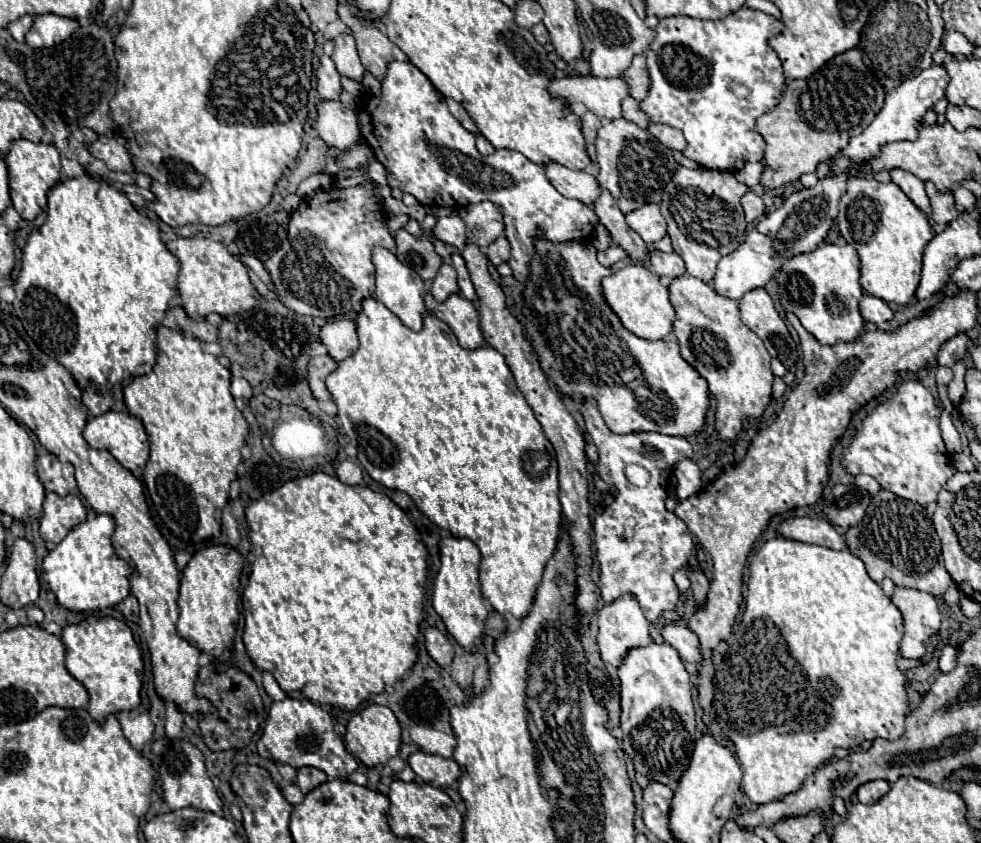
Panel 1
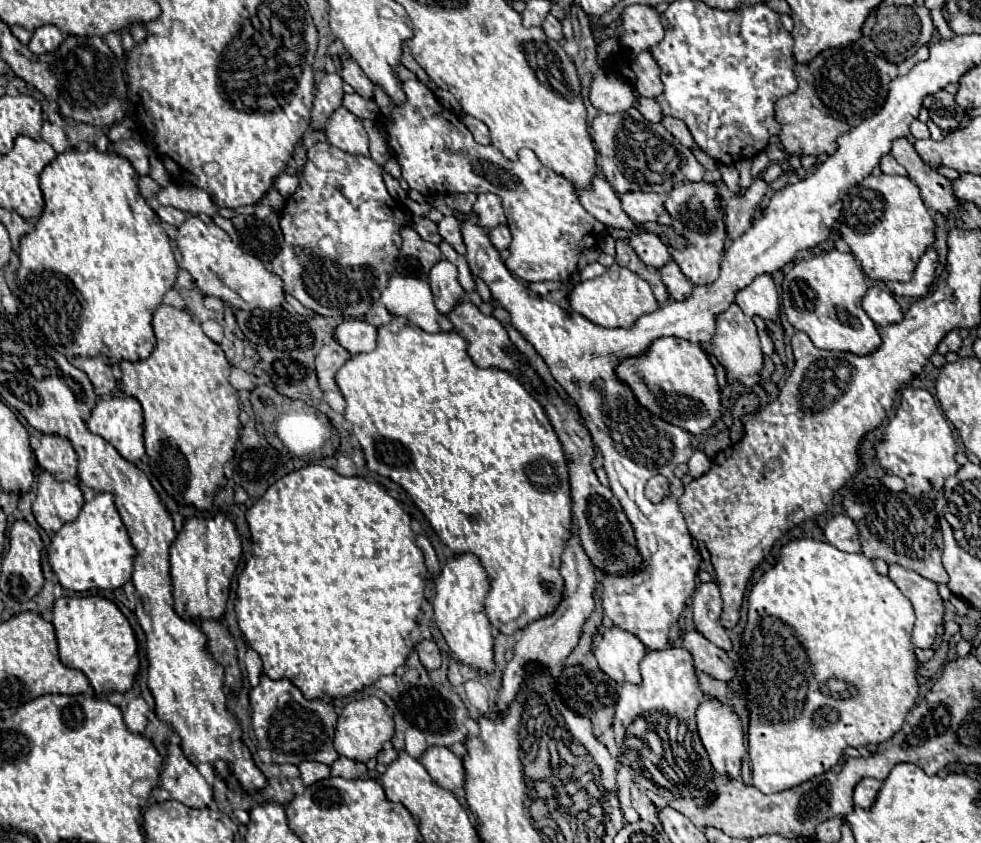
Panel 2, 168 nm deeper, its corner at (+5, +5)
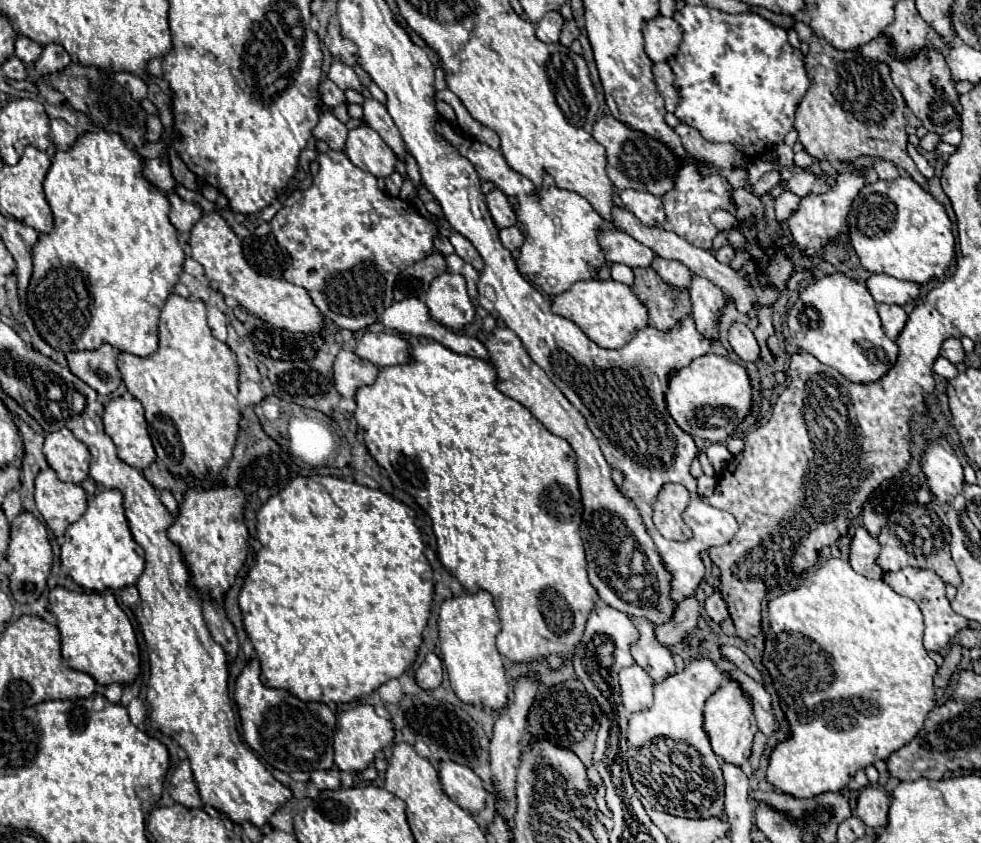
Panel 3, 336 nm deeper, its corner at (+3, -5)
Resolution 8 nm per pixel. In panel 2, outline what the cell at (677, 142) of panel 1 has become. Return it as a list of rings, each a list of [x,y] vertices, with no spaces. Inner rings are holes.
[[[666,115],[664,121],[662,121],[662,125],[666,125],[666,129],[668,129],[682,145],[686,145],[686,147],[690,147],[690,149],[700,149],[700,147],[696,145],[696,141],[694,141],[694,137],[692,137],[692,133],[688,131],[688,127],[686,127],[684,121]]]

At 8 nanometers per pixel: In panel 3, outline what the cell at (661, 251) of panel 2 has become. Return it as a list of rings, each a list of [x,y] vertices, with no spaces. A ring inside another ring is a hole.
[[[610,229],[600,233],[600,245],[604,257],[612,263],[624,263],[628,267],[650,267],[656,253],[650,247],[644,247],[630,235]]]

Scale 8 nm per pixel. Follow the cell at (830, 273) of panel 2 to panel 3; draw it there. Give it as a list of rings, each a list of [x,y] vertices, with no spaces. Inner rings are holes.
[[[842,271],[814,277],[808,287],[800,291],[798,303],[794,303],[788,313],[788,327],[800,349],[814,355],[820,363],[838,369],[854,383],[880,379],[898,357],[896,343],[882,331],[876,301],[868,293],[866,285]]]

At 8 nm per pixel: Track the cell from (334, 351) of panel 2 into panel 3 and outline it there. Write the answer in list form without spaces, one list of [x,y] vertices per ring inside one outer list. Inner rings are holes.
[[[344,349],[336,355],[336,361],[332,365],[334,387],[346,399],[352,399],[358,387],[370,385],[376,379],[376,373],[378,373],[376,365]]]

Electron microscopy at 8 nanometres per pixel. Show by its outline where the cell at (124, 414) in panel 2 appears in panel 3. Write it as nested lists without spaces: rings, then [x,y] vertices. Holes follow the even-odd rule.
[[[134,397],[112,399],[104,407],[104,433],[118,447],[118,457],[130,467],[144,469],[148,467],[156,453],[146,429],[142,403]]]

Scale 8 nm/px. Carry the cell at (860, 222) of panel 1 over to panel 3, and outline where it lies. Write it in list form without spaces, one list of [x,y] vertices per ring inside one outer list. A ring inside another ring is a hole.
[[[898,177],[892,181],[876,181],[874,185],[866,185],[852,203],[852,211],[848,217],[848,231],[852,247],[860,259],[860,265],[866,271],[878,275],[890,275],[900,281],[928,283],[934,277],[942,277],[954,257],[952,223],[944,207],[910,177]]]

